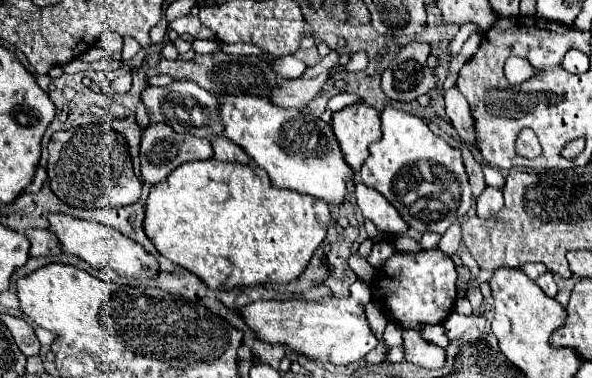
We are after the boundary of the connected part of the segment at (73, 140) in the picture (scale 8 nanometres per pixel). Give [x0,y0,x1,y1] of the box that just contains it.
[48,125,142,209]

